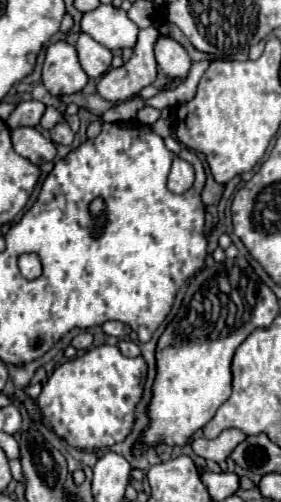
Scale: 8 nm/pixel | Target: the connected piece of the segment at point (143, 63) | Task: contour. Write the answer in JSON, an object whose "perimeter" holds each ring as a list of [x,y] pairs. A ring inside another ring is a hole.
{"perimeter":[[[155,26],[141,29],[134,54],[120,68],[110,68],[98,82],[98,94],[110,102],[124,102],[156,80],[158,64],[154,58],[154,42],[160,35]]]}

